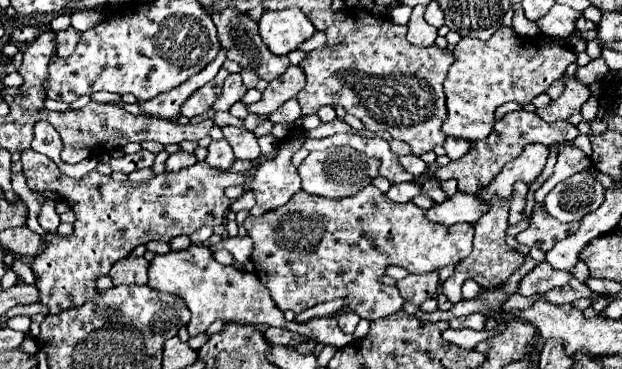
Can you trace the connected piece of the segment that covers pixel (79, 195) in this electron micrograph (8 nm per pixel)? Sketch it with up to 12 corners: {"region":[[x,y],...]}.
{"region":[[22,151],[26,185],[74,215],[32,261],[50,313],[152,239],[224,221],[242,173],[206,161],[150,181],[62,175]]}

